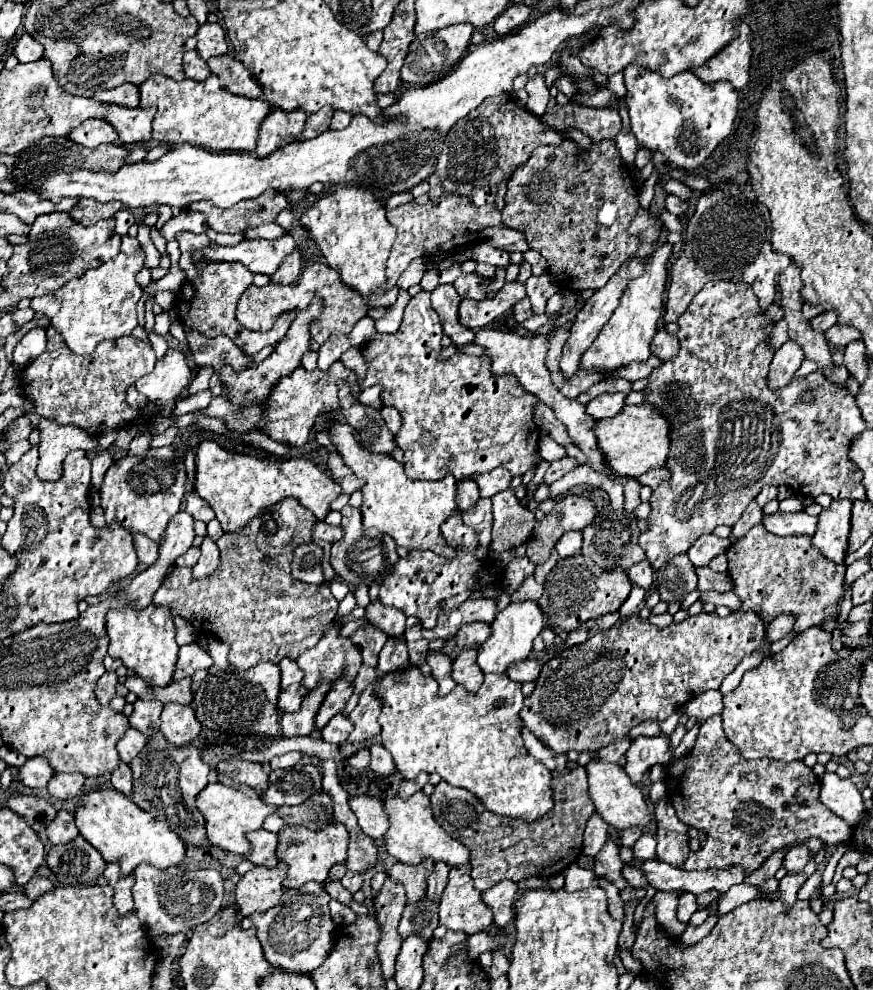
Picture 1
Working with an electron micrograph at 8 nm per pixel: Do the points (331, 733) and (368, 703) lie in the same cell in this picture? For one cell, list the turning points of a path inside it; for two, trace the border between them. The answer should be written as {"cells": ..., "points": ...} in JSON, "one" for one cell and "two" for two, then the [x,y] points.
{"cells":"two","points":[[338,745],[341,744],[341,742],[348,740],[349,736],[353,733],[354,724],[349,720],[348,716]]}

